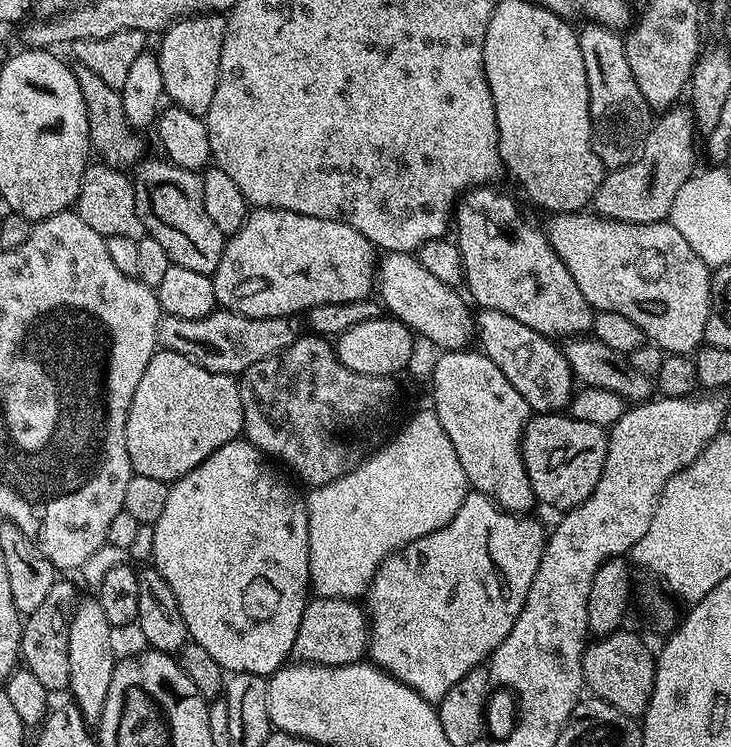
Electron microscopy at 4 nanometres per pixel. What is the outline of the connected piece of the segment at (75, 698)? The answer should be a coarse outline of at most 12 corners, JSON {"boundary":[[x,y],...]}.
{"boundary":[[99,599],[73,607],[71,703],[99,721],[118,655]]}

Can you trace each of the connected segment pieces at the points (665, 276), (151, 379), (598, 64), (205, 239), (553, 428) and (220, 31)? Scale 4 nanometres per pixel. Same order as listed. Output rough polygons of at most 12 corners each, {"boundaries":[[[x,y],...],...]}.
{"boundaries":[[[588,210],[546,235],[582,298],[645,341],[705,343],[712,272],[672,224]],[[158,350],[126,414],[135,475],[175,482],[243,430],[236,376]],[[579,29],[592,149],[626,166],[654,123],[624,36]],[[167,158],[135,165],[145,233],[171,263],[211,274],[226,236],[201,177]],[[536,414],[520,457],[537,501],[577,508],[602,478],[609,433]],[[188,16],[164,29],[165,97],[207,117],[225,23]]]}

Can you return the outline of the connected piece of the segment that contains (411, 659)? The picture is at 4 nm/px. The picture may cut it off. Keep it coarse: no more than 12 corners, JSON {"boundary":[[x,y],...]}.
{"boundary":[[472,490],[387,556],[371,663],[433,702],[522,614],[546,528]]}

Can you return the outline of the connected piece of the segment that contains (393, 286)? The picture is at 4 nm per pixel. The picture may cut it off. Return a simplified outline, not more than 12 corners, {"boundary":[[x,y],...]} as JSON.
{"boundary":[[385,253],[376,292],[387,313],[461,351],[474,320],[417,255]]}

